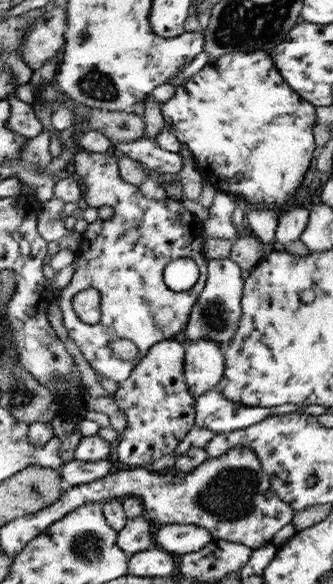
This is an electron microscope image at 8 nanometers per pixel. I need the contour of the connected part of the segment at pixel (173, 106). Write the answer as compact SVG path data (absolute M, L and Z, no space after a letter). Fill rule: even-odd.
M269 51L225 53L215 60L210 60L198 73L189 77L184 84L176 87L174 95L161 105L161 112L167 125L174 128L178 141L188 146L188 150L192 152L194 162L196 162L196 170L203 177L204 182L210 183L216 190L226 192L236 199L243 199L250 207L263 206L277 211L280 207L286 207L288 203L292 203L294 191L300 187L304 173L310 167L312 153L317 147L314 145L314 137L312 137L312 127L317 119L316 107L300 97L299 93L296 93L296 90L288 85Z

